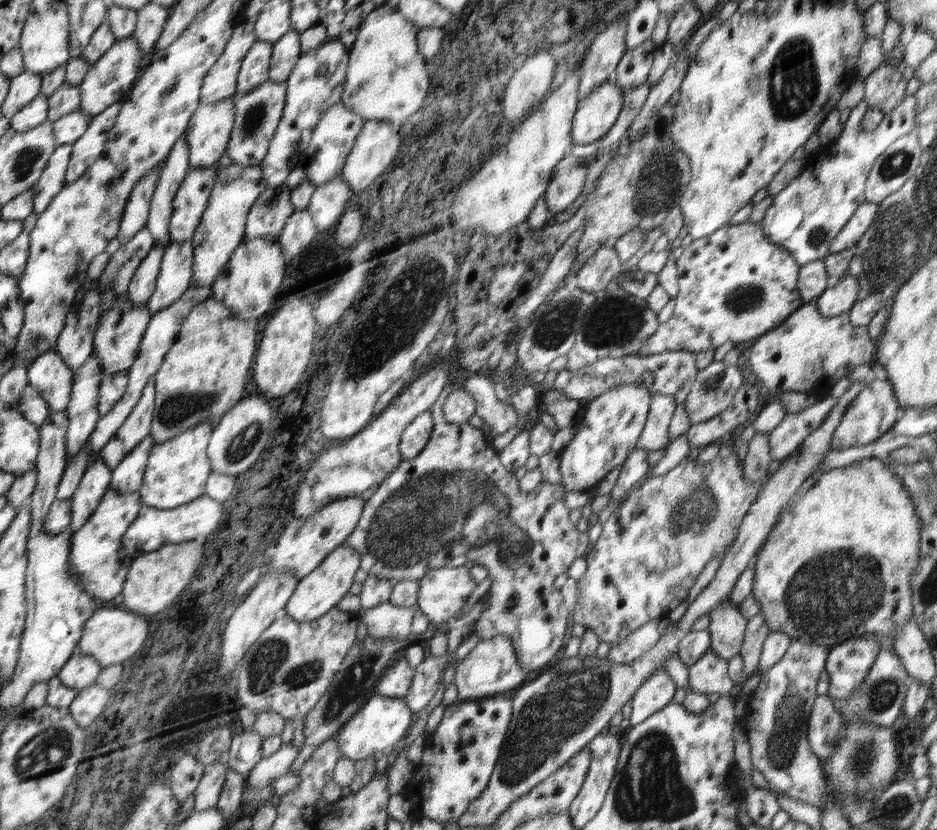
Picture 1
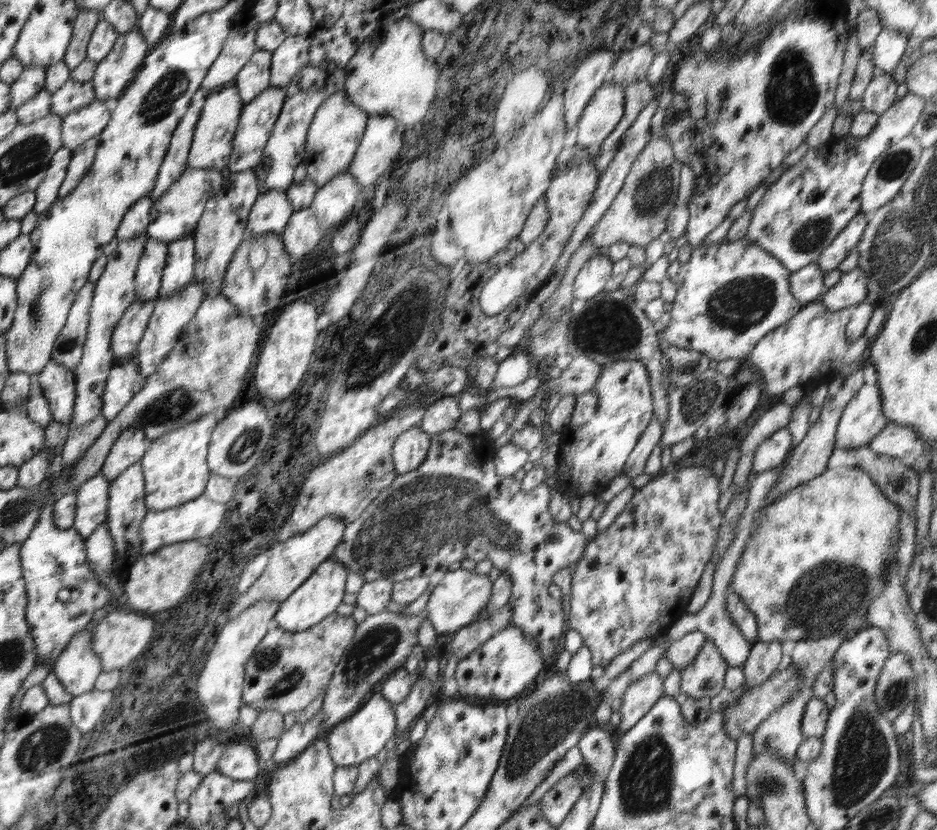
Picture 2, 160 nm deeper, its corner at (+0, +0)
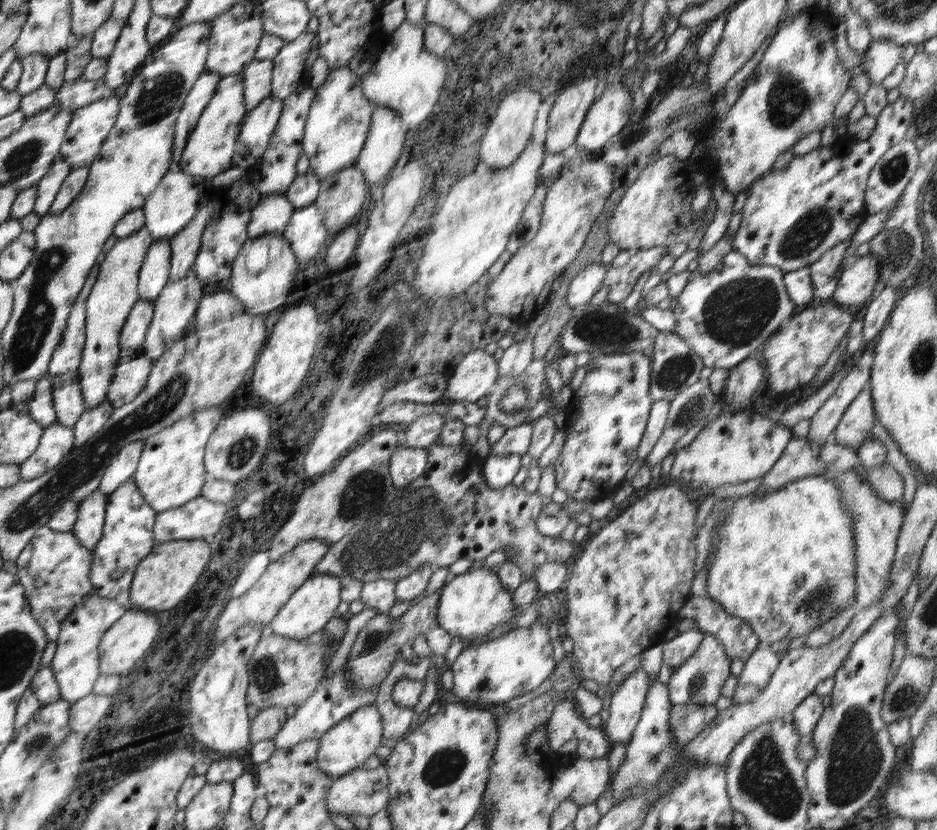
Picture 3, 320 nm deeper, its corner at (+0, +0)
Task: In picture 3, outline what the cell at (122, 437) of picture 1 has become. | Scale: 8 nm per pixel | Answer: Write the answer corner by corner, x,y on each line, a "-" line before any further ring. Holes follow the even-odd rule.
135,441
124,446
111,458
111,463
105,468
99,491
109,496
131,476
135,474
145,441

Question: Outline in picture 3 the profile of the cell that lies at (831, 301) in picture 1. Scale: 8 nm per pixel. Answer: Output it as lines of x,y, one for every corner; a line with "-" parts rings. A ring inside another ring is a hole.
872,253
858,256
850,268
843,270
831,301
842,307
868,302
874,296
880,274
877,258

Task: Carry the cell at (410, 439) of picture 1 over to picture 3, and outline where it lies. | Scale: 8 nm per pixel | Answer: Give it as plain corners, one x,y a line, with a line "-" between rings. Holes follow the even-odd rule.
397,446
389,462
390,476
395,488
410,484
424,472
427,467
428,450

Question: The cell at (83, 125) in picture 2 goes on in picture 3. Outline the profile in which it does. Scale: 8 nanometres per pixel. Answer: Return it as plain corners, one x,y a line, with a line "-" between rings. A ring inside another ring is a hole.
115,94
102,97
88,106
83,106
73,113
73,119
67,128
66,138
63,140
61,158
65,159
73,168
82,166
91,167
91,163
98,156
101,144
106,140
110,129
116,122
120,110
119,98

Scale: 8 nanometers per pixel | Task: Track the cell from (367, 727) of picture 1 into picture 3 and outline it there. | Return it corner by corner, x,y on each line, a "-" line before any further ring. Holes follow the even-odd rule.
370,704
359,708
319,738
320,746
316,755
316,764
328,776
338,778
355,768
362,767
369,756
376,754
383,745
382,737
382,719
376,705

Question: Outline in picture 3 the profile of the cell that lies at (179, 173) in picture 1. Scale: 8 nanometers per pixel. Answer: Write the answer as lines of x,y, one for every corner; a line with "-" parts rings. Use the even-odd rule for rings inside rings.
208,70
202,72
186,95
175,124
172,150
176,152
176,165
171,165
172,170
177,170
184,147
187,146
188,137
194,130
202,111
214,96
221,77
221,74
217,72

